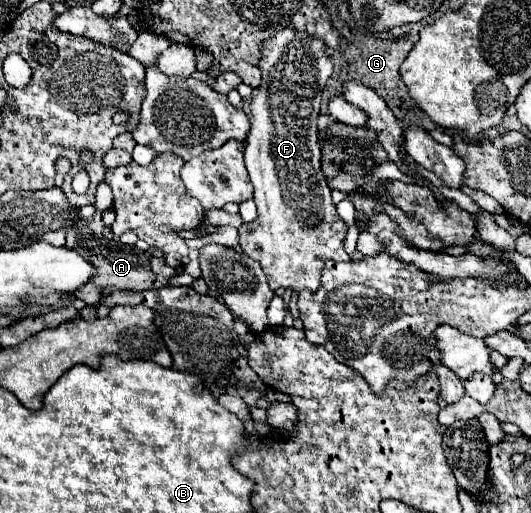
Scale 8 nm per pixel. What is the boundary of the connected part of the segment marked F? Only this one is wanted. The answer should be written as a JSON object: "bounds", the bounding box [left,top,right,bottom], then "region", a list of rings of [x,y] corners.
{"bounds":[240,28,350,292],"region":[[[292,28],[280,30],[276,36],[268,38],[262,46],[262,84],[254,90],[252,98],[252,118],[250,132],[244,150],[244,162],[248,176],[254,184],[254,202],[258,206],[258,218],[254,222],[240,226],[240,246],[246,256],[260,262],[268,284],[272,290],[290,288],[302,292],[304,288],[316,292],[320,288],[320,278],[324,264],[328,260],[350,260],[344,250],[344,238],[348,224],[336,214],[330,198],[322,168],[320,168],[320,146],[316,118],[320,114],[322,92],[326,80],[332,74],[332,60],[326,54],[322,40],[306,36],[306,32],[294,32]]]}

